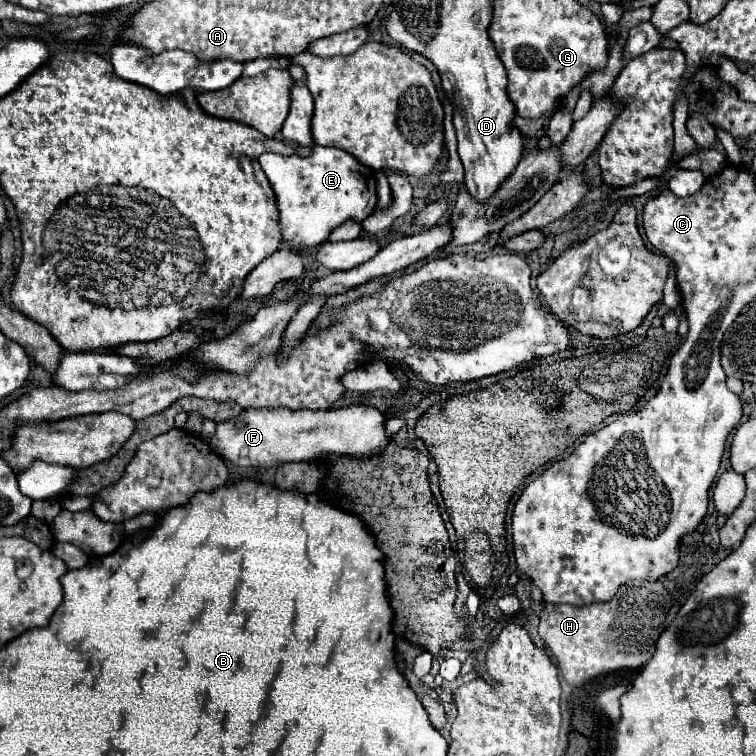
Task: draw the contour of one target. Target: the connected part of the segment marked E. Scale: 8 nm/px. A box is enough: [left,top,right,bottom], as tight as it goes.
[260,146,376,250]

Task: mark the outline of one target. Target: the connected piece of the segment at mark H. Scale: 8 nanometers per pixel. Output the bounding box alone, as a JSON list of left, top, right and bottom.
[538,580,672,686]

